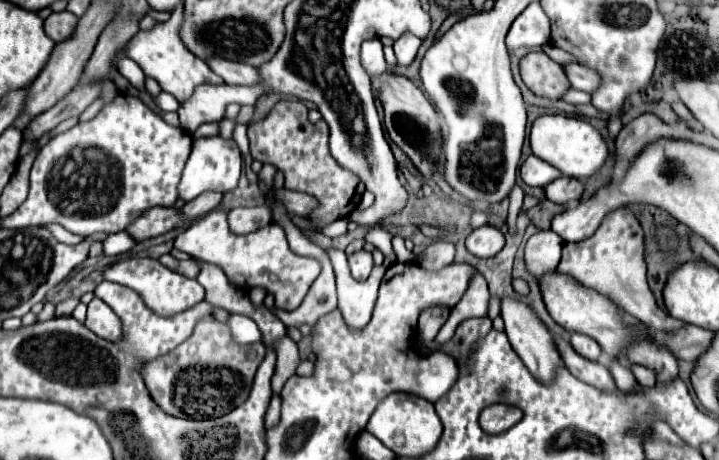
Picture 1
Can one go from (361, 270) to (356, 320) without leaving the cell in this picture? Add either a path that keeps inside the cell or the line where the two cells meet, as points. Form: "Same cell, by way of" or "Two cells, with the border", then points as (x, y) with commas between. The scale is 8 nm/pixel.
Two cells, with the border (348, 257), (352, 278), (360, 282), (363, 282), (369, 278), (375, 265)

